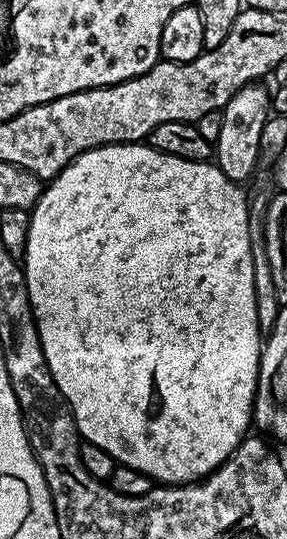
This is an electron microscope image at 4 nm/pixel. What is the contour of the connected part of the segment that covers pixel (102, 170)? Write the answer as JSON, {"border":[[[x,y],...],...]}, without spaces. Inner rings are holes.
{"border":[[[146,143],[103,145],[78,155],[57,177],[51,178],[43,186],[40,198],[36,200],[36,204],[30,210],[30,227],[28,228],[22,264],[26,279],[26,291],[30,295],[30,307],[38,327],[38,339],[42,343],[42,351],[46,355],[46,367],[50,367],[50,375],[54,379],[58,391],[62,391],[66,403],[72,409],[72,418],[81,438],[94,443],[94,447],[102,447],[102,451],[110,454],[116,460],[117,465],[134,467],[134,471],[142,471],[142,475],[150,475],[153,482],[159,483],[161,486],[191,485],[193,481],[200,481],[204,477],[210,476],[217,467],[226,463],[228,456],[244,442],[254,425],[252,408],[258,387],[262,334],[258,327],[258,307],[254,303],[254,255],[250,255],[250,197],[247,197],[240,189],[243,188],[226,175],[222,175],[222,171],[211,160],[178,159],[178,155],[166,155],[162,151],[151,149]]]}

